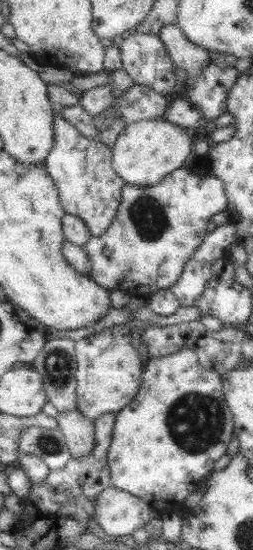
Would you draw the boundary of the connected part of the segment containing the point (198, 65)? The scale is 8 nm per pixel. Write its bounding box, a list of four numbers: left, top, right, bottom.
[160,23,212,79]

